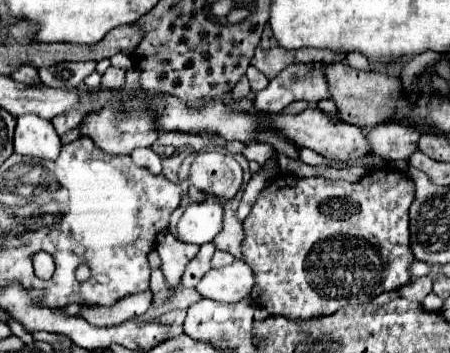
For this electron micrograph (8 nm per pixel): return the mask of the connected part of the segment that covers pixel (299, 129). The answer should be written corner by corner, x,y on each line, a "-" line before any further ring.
309,107
299,115
277,113
277,115
273,115
273,125
277,125
275,127
277,133
285,135
299,147
309,147
315,153
319,153
331,161
351,161
351,159
359,159
369,153
369,141
361,127
345,123
339,117
329,117
321,109
315,109
315,107

